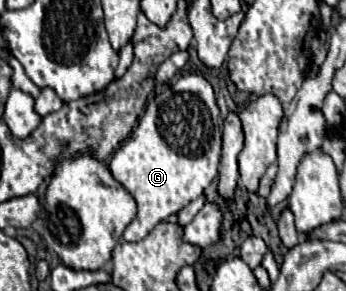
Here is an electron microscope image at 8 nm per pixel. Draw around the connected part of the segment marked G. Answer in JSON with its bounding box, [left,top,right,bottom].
[109,74,221,242]

